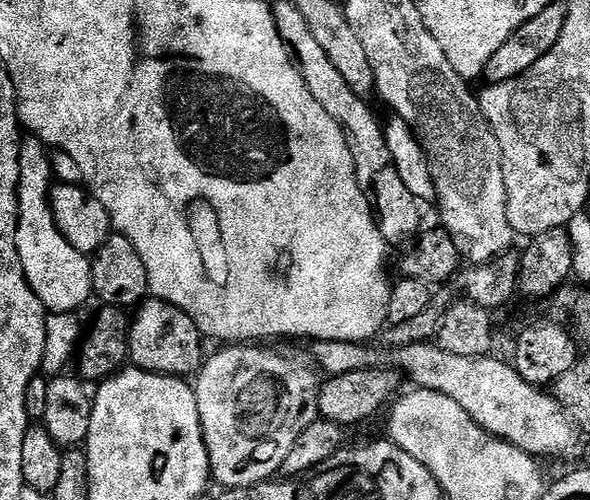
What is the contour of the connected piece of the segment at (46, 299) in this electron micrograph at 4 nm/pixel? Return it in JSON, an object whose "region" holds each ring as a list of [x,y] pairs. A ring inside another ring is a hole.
{"region":[[[28,136],[20,144],[20,175],[18,176],[18,232],[16,247],[26,272],[26,280],[34,288],[34,296],[51,313],[79,311],[92,293],[92,263],[89,255],[78,252],[54,224],[52,188],[54,177],[49,147],[39,138]]]}

